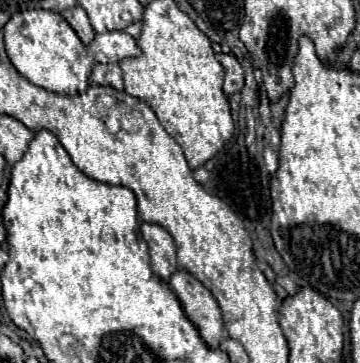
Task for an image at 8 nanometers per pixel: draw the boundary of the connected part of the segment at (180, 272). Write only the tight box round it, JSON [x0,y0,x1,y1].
[169,269,223,347]

